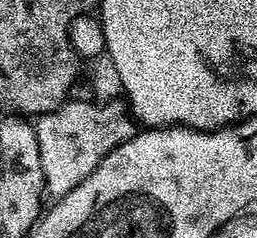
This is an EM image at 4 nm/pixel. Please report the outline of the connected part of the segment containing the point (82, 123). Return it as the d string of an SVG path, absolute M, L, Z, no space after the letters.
M67 99L56 110L37 117L34 124L36 142L40 146L40 166L44 170L46 191L57 198L68 194L116 146L128 142L136 131L136 121L127 105L121 99L110 100L107 104L96 104L91 100Z

